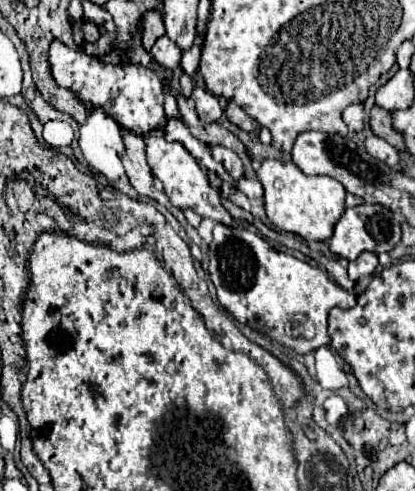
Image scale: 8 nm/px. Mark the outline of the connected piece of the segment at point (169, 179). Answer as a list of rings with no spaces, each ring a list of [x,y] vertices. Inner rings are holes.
[[[153,131],[145,137],[145,145],[147,145],[147,161],[151,167],[151,173],[153,173],[153,177],[157,177],[163,183],[163,189],[175,207],[179,207],[179,209],[189,207],[201,217],[211,217],[217,223],[233,225],[233,217],[221,205],[219,189],[209,185],[207,175],[201,171],[197,161],[191,157],[191,153],[181,143],[177,143],[177,141],[169,143],[169,141],[165,141],[161,131]]]

